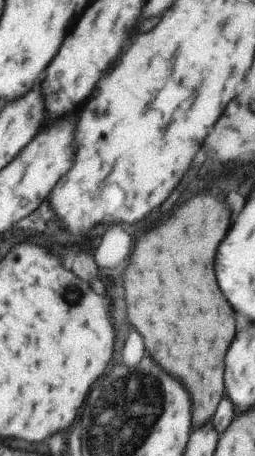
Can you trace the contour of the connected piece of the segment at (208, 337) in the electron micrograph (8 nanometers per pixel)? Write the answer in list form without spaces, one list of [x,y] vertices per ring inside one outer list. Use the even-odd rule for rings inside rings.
[[[199,192],[179,204],[171,218],[159,222],[135,242],[125,270],[129,322],[143,336],[151,358],[169,374],[187,382],[193,400],[193,424],[197,426],[213,416],[223,398],[223,358],[239,330],[239,314],[233,312],[221,294],[213,268],[217,246],[229,230],[229,216],[231,210],[223,198]],[[185,280],[189,290],[185,290]]]

